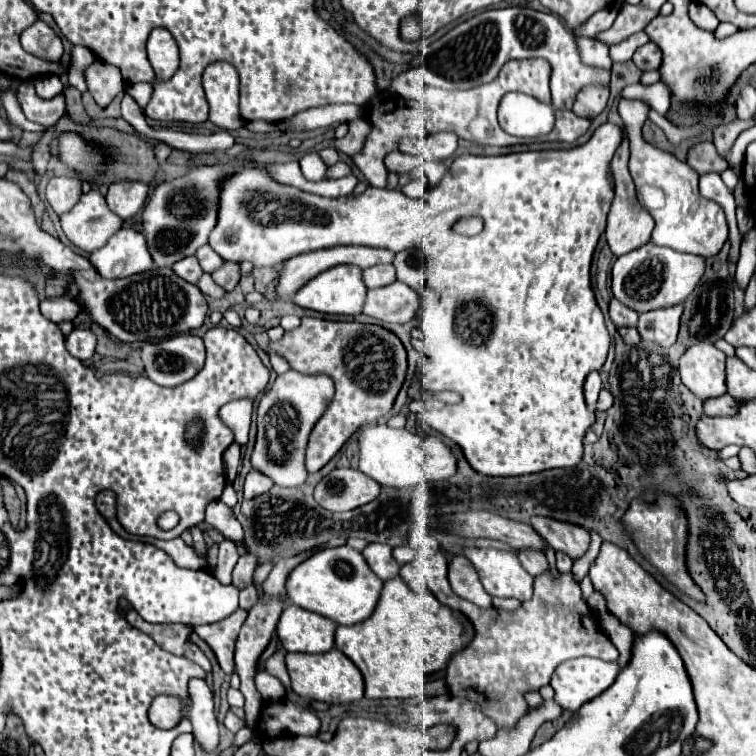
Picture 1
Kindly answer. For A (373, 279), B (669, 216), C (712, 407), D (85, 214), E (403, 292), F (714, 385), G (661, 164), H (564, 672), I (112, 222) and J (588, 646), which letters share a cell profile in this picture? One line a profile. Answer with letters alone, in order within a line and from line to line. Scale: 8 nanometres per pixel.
A
B G
C
D I
E
F
H
J

